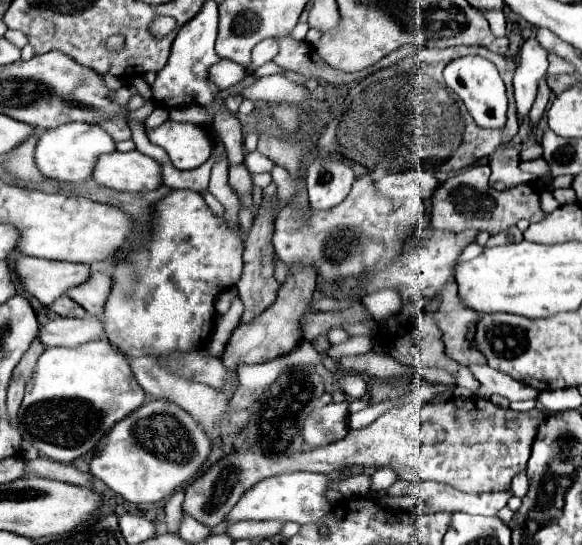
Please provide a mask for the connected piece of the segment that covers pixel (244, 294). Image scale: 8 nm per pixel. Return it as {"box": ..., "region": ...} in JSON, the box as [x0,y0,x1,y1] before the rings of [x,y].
{"box":[237,206,281,322],"region":[[[261,206],[259,216],[255,218],[255,222],[251,226],[249,236],[245,238],[245,254],[243,254],[245,268],[243,268],[243,276],[237,284],[239,298],[245,304],[245,312],[243,312],[241,322],[251,322],[255,316],[259,316],[263,310],[267,310],[277,298],[277,290],[279,290],[281,284],[273,276],[275,250],[273,250],[273,244],[271,244],[271,236],[273,236],[273,214],[271,214],[269,206]]]}

